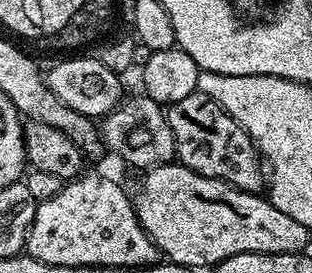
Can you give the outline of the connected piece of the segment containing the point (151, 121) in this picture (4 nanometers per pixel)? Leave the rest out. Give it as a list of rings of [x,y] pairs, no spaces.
[[[139,95],[123,100],[117,109],[100,121],[100,140],[107,150],[111,149],[122,161],[145,171],[156,165],[168,165],[175,160],[172,127],[168,127],[166,109],[151,97]]]

